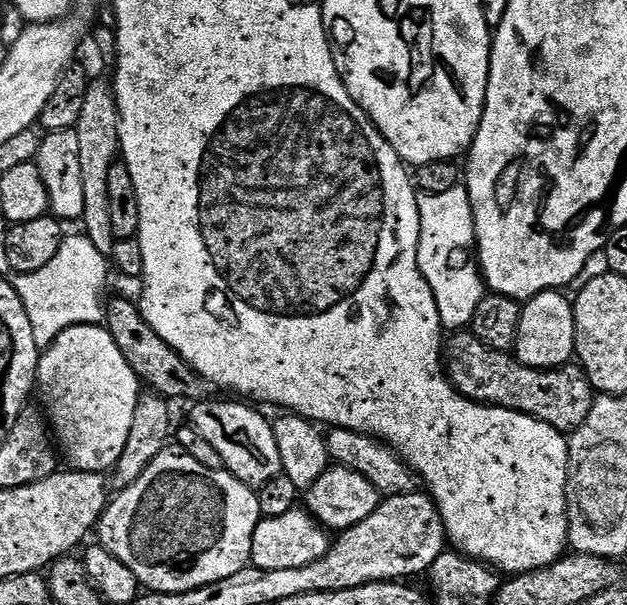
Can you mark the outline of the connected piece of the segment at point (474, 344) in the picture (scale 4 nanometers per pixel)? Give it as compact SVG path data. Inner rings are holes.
M457 333L453 344L447 347L447 374L454 387L474 403L491 407L505 407L533 419L543 421L562 433L580 432L593 414L595 388L588 376L573 365L541 371L525 367L512 354L493 351L472 334Z

